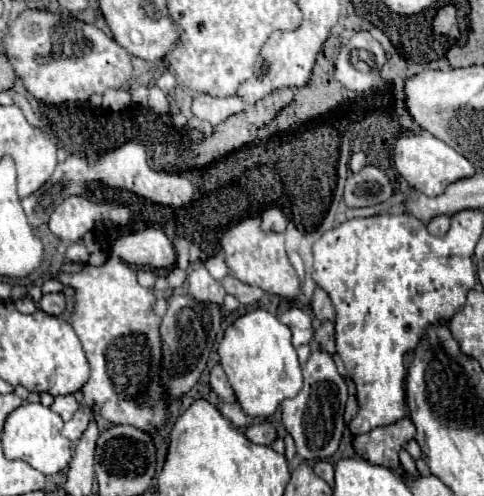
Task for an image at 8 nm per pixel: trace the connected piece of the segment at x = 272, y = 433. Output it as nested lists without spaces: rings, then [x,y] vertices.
[[[256,422],[252,426],[246,428],[244,436],[250,440],[250,442],[256,442],[256,444],[262,444],[262,446],[268,446],[276,440],[276,430],[272,428],[270,422]]]

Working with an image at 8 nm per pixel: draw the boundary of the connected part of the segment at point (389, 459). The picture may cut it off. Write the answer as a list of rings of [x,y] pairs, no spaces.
[[[406,416],[400,422],[370,430],[368,434],[354,436],[354,452],[370,464],[380,464],[390,470],[402,470],[398,452],[416,438],[416,426]]]

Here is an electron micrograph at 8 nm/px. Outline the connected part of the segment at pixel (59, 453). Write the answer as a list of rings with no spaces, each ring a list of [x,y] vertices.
[[[22,404],[14,412],[8,414],[2,430],[2,446],[4,456],[8,460],[22,460],[28,462],[32,468],[40,470],[42,474],[60,474],[68,468],[68,462],[72,458],[72,442],[60,434],[62,430],[62,418],[54,414],[50,408],[38,404]]]

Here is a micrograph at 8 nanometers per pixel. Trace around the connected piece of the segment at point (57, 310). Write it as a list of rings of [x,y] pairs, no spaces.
[[[44,294],[42,300],[38,302],[38,308],[44,310],[46,314],[52,314],[52,316],[58,316],[64,312],[66,308],[66,300],[62,294]]]

